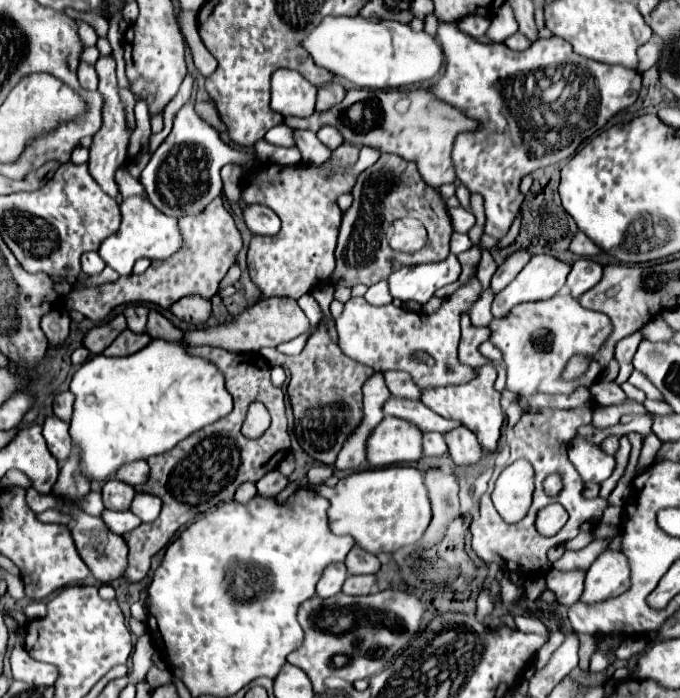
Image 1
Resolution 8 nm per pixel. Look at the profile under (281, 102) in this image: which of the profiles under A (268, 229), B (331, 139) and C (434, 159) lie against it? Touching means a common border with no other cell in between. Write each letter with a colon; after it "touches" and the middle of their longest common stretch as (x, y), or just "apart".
A: apart
B: apart
C: touches (299, 116)

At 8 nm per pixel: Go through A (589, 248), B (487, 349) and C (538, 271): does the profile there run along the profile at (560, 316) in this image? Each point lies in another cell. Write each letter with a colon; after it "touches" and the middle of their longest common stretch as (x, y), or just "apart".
A: apart
B: touches (498, 348)
C: touches (526, 301)

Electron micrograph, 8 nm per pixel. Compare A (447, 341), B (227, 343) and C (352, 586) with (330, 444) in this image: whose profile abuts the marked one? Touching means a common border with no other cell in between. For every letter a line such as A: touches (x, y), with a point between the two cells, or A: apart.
A: touches (353, 358)
B: touches (268, 346)
C: apart

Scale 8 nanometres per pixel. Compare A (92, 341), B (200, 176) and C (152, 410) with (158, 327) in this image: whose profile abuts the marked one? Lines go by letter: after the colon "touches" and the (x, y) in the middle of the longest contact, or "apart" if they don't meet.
A: apart
B: apart
C: touches (165, 340)

